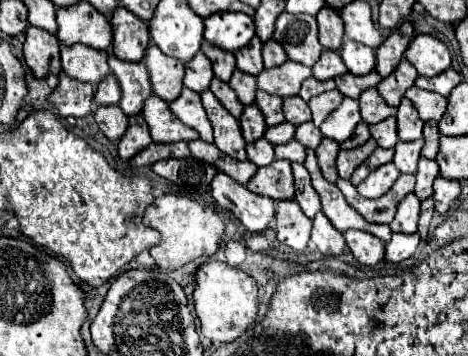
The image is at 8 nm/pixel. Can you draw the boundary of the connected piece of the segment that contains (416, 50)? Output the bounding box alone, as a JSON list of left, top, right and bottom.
[404,34,452,76]

